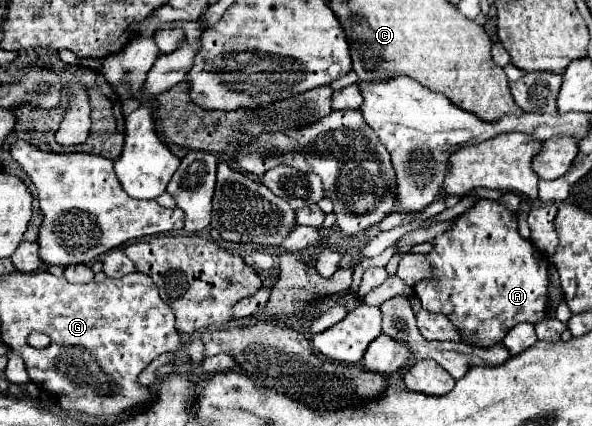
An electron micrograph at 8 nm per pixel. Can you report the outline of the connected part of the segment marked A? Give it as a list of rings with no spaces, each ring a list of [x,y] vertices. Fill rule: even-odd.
[[[477,199],[471,209],[467,209],[453,221],[451,229],[433,239],[433,249],[427,253],[427,257],[437,277],[433,277],[433,281],[421,281],[421,285],[415,285],[415,295],[421,299],[427,311],[457,317],[451,319],[451,323],[463,333],[469,343],[489,347],[501,343],[513,325],[521,321],[539,323],[541,319],[545,319],[549,261],[539,249],[533,247],[529,239],[523,239],[519,235],[517,215],[509,211],[501,201]]]

